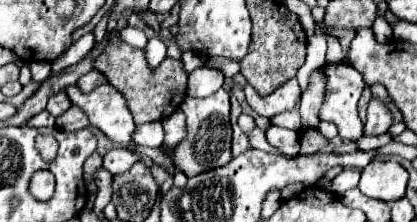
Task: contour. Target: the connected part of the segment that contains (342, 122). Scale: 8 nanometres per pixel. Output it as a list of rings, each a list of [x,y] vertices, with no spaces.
[[[333,63],[333,65],[325,65],[323,67],[327,85],[325,85],[325,99],[323,105],[319,109],[319,119],[321,121],[329,121],[335,123],[339,137],[341,139],[349,139],[357,143],[357,151],[373,151],[383,147],[385,143],[391,141],[391,135],[381,135],[381,137],[363,137],[363,123],[357,115],[357,101],[361,97],[363,91],[363,77],[359,71],[355,71],[349,63]]]

